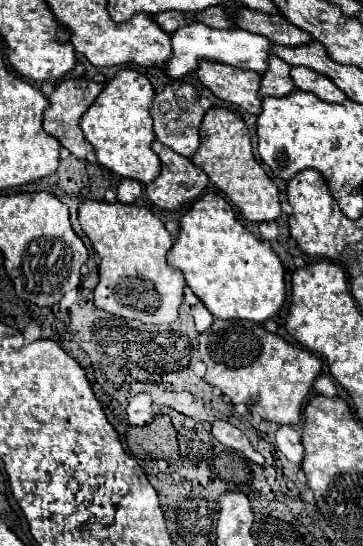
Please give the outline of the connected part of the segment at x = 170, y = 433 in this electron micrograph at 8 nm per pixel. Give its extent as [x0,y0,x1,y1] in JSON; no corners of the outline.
[126,414,180,464]

